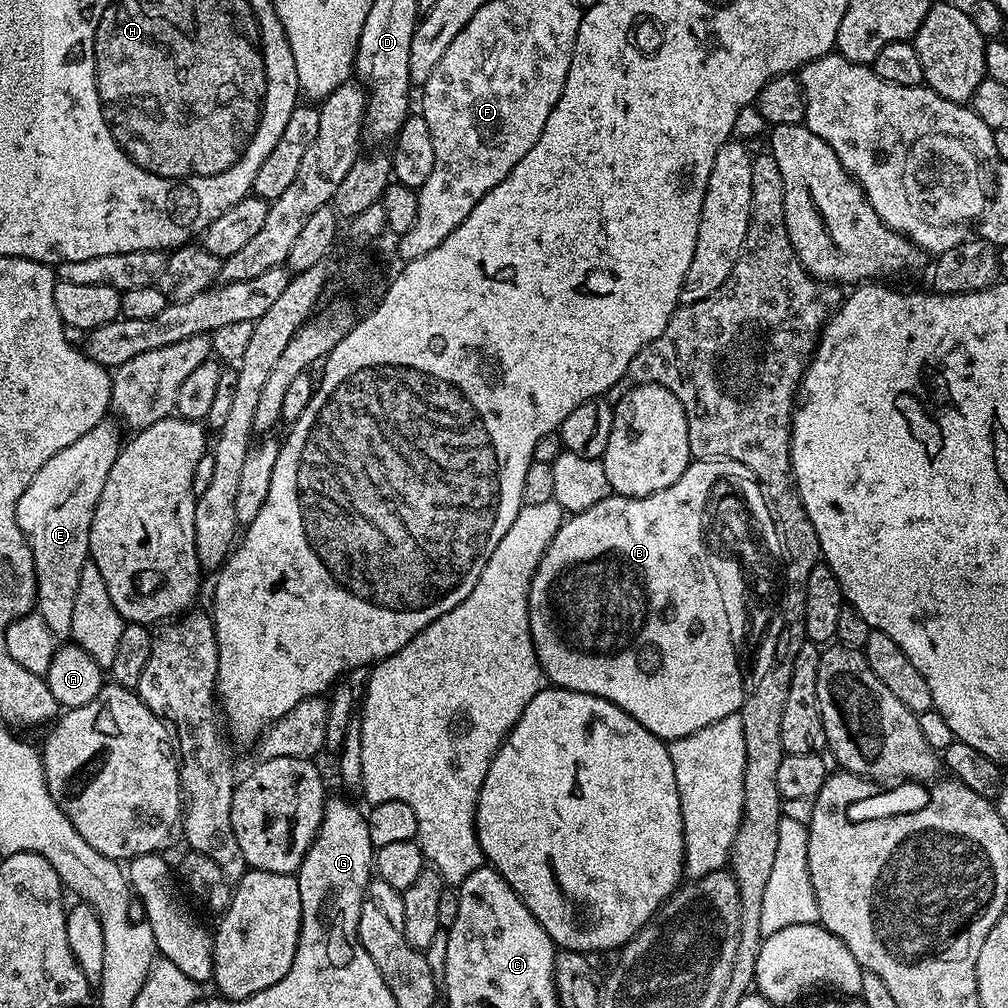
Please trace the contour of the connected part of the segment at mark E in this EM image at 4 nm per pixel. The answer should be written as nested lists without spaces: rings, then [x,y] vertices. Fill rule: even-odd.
[[[105,418],[86,434],[82,434],[78,442],[70,442],[66,450],[58,450],[58,454],[54,454],[54,458],[50,458],[46,466],[38,470],[38,474],[34,474],[34,482],[26,486],[22,498],[18,498],[16,503],[16,521],[22,534],[28,539],[36,567],[36,602],[23,618],[14,621],[4,633],[10,658],[14,658],[14,662],[26,666],[26,670],[31,672],[44,674],[55,652],[71,637],[74,598],[82,588],[80,579],[84,576],[84,563],[87,565],[90,560],[88,547],[94,510],[98,506],[102,486],[106,486],[106,478],[122,447],[119,427],[121,425],[115,419]]]

